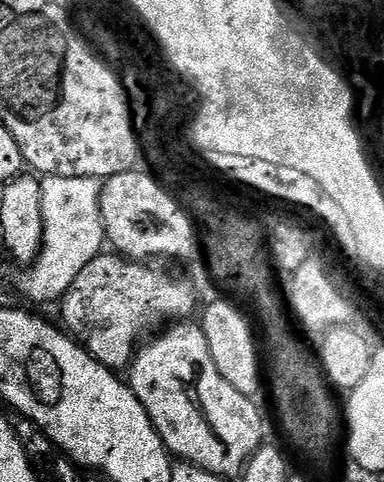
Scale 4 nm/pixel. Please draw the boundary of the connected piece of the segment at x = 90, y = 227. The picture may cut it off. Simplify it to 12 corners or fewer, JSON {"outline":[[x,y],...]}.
{"outline":[[44,177],[44,245],[23,270],[59,302],[106,245],[94,177]]}

